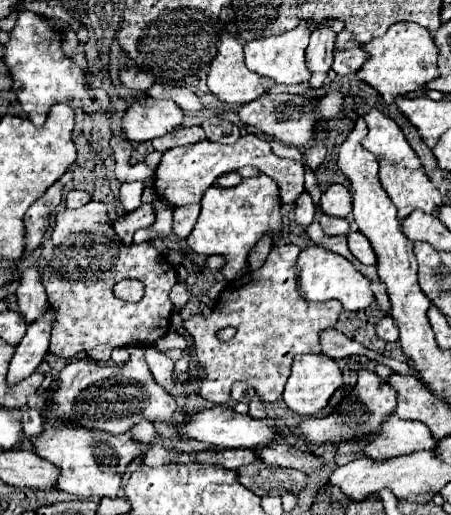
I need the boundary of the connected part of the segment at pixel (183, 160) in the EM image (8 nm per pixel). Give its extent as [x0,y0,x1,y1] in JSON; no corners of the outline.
[155,134,305,206]

